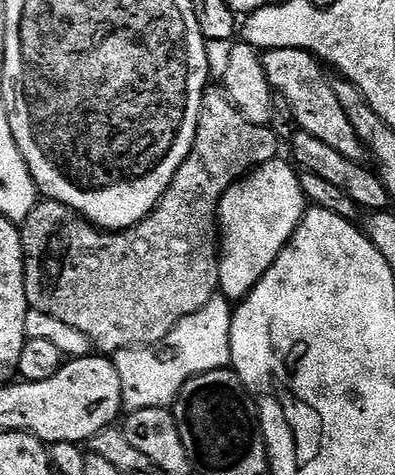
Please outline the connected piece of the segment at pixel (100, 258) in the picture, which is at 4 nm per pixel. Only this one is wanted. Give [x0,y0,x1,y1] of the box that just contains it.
[20,86,280,354]

